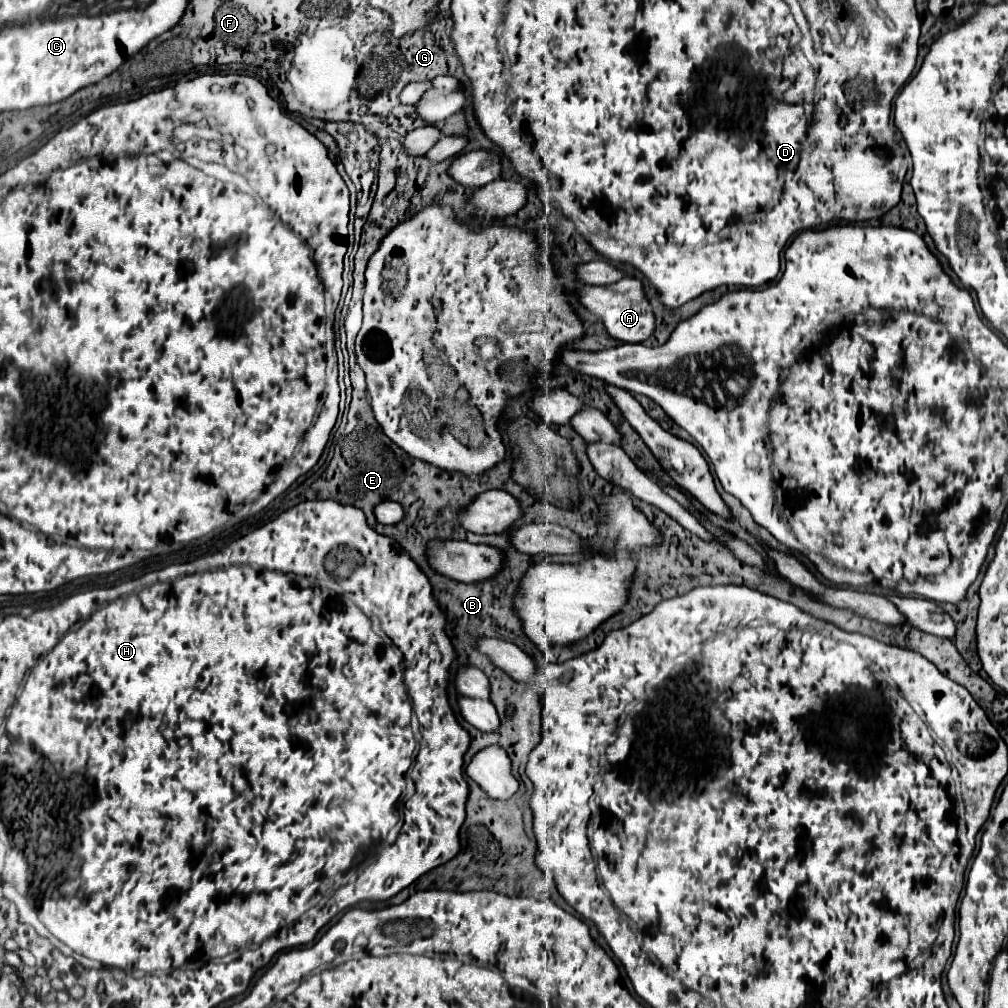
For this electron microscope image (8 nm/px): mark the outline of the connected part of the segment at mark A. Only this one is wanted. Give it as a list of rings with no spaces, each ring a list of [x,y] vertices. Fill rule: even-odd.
[[[624,278],[610,286],[584,286],[580,290],[580,302],[594,312],[604,322],[608,334],[620,342],[644,342],[654,334],[656,316],[646,300],[644,284],[636,278]]]

